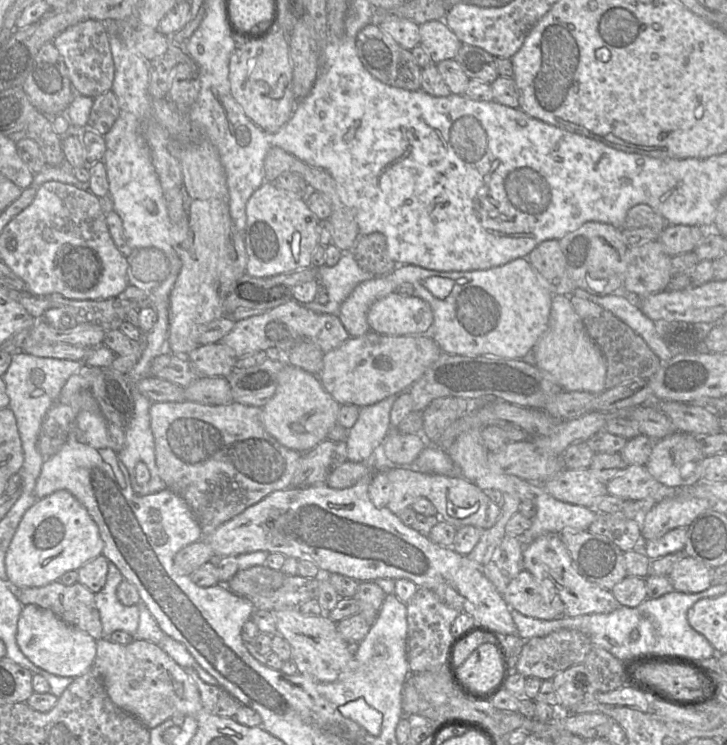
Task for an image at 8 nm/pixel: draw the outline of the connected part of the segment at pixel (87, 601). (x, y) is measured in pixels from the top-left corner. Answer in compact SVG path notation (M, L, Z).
M57 580L42 587L13 587L13 593L23 606L33 604L48 609L61 620L86 632L96 641L103 638L102 624L95 602L95 593L83 584L76 582L73 585L65 586Z

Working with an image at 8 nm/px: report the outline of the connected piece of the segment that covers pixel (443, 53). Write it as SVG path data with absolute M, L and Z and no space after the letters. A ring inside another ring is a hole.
M430 20L420 24L419 33L420 45L435 64L454 59L463 45L444 20Z

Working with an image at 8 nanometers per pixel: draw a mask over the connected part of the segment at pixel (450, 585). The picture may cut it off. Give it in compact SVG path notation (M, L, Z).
M368 474L355 485L344 489L334 489L321 483L276 490L201 539L212 547L216 558L266 551L281 553L297 560L310 560L319 567L322 574L337 573L358 582L374 581L378 578L408 579L418 587L433 591L446 605L471 615L477 624L495 631L498 635L516 635L518 631L511 616L511 608L485 576L482 566L466 555L457 553L452 547L438 545L406 526L387 506L376 507L368 492L373 475Z

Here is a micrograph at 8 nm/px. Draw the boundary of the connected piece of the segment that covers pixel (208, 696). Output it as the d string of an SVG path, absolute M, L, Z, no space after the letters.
M184 668L186 674L195 683L199 691L200 700L204 708L213 715L234 718L242 706L236 699L224 691L220 686L212 686L203 682L192 668Z

